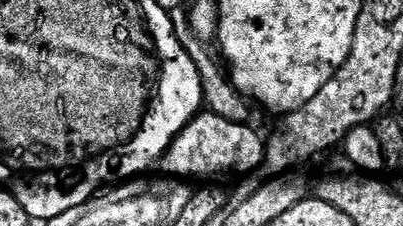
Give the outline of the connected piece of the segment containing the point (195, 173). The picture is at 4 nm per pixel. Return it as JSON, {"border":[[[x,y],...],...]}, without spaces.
{"border":[[[202,111],[190,121],[182,133],[171,143],[171,147],[166,151],[163,158],[163,166],[170,178],[182,179],[181,177],[205,177],[201,179],[221,179],[224,173],[245,173],[241,175],[249,175],[252,169],[260,170],[265,159],[266,142],[261,141],[261,137],[252,129],[252,124],[231,123],[227,119],[223,119],[219,115]]]}

